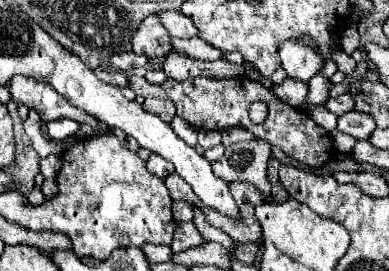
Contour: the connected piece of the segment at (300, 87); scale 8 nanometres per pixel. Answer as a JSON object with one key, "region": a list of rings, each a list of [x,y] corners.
{"region":[[[286,78],[282,84],[276,84],[272,90],[284,104],[300,108],[300,110],[306,108],[306,96],[308,96],[308,84],[306,82]]]}

